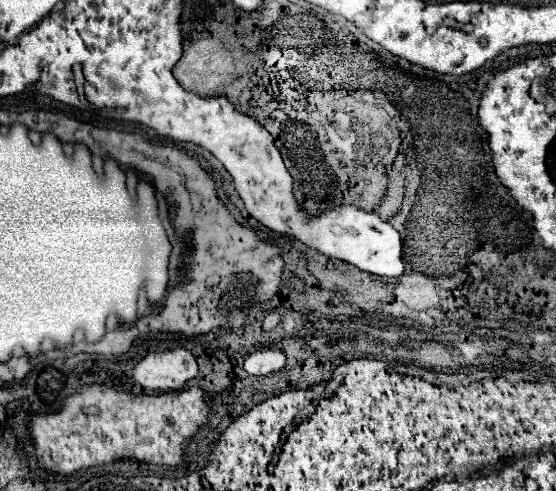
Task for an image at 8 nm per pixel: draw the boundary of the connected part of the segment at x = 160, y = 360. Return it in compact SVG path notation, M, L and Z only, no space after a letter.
M185 348L153 350L135 368L133 378L149 392L177 392L197 376L197 362Z

